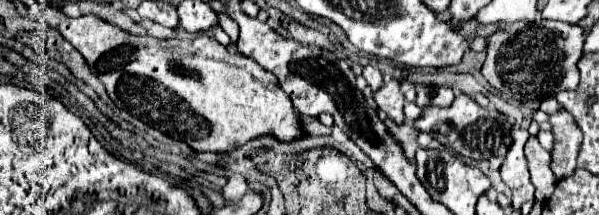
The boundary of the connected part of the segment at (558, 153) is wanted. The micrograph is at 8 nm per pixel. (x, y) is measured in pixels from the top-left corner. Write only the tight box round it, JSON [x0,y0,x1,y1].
[549,110,583,180]

